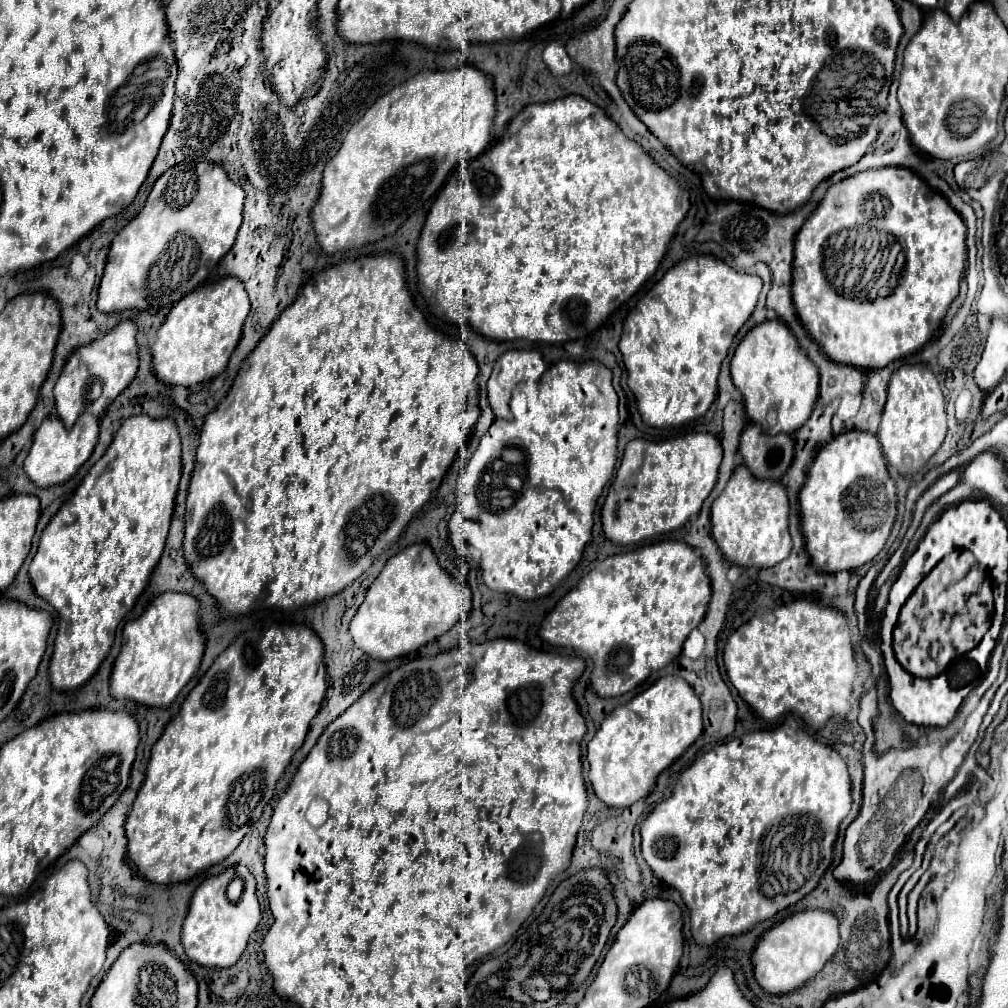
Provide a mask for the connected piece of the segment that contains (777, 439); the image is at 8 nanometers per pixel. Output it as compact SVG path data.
M749 424L743 430L739 452L753 476L781 480L793 460L795 442L789 434L769 436L759 424Z

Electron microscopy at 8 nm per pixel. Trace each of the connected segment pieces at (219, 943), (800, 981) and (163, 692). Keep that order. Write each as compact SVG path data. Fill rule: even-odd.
M237 866L237 868L227 868L219 876L207 878L201 882L191 898L189 904L189 914L183 922L183 946L185 954L195 960L197 964L209 966L209 968L229 968L233 966L241 954L247 948L249 936L257 930L261 922L261 912L259 912L259 902L255 896L255 878L249 872L247 866ZM239 876L245 884L243 896L237 904L231 904L225 896L227 884Z
M825 910L797 912L761 936L753 952L755 980L763 990L771 994L787 994L803 986L825 966L829 954L835 954L835 940L839 940L839 924L835 920L835 914Z
M181 592L157 596L147 610L127 622L121 632L121 652L111 674L111 694L145 706L167 708L199 670L205 638L199 630L199 602Z

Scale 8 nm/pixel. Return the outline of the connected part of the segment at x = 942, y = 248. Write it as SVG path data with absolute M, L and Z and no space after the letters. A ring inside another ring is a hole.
M893 166L893 168L865 170L829 188L817 210L799 230L795 238L795 260L793 260L793 304L809 336L823 348L823 352L831 360L839 364L857 366L863 370L885 368L889 362L905 358L915 350L921 350L933 338L951 302L959 294L959 282L965 272L965 260L967 250L965 250L963 218L951 208L951 204L937 190L933 190L909 168ZM859 226L871 226L879 228L879 232L891 232L893 240L897 242L895 264L891 266L891 272L899 274L899 282L889 296L879 300L859 300L839 296L835 288L831 288L831 284L823 280L823 240L827 240L827 236L833 236L835 232Z

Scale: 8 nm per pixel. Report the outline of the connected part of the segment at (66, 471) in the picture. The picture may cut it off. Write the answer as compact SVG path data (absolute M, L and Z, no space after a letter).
M83 412L71 428L65 428L65 424L59 418L45 418L39 430L35 432L31 450L25 458L23 470L27 478L35 482L37 486L55 486L55 484L63 484L69 478L73 478L77 470L89 460L97 444L95 426L97 426L97 436L99 436L99 418L95 418L89 412Z

